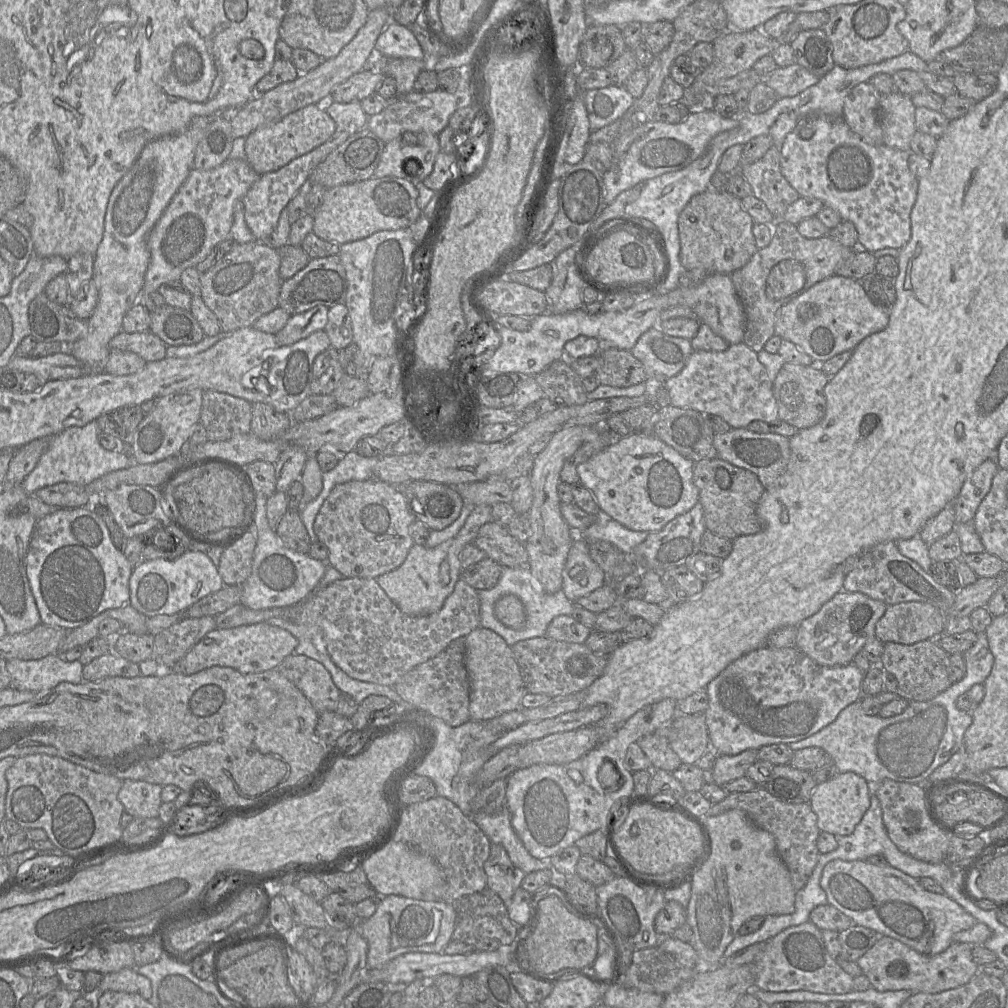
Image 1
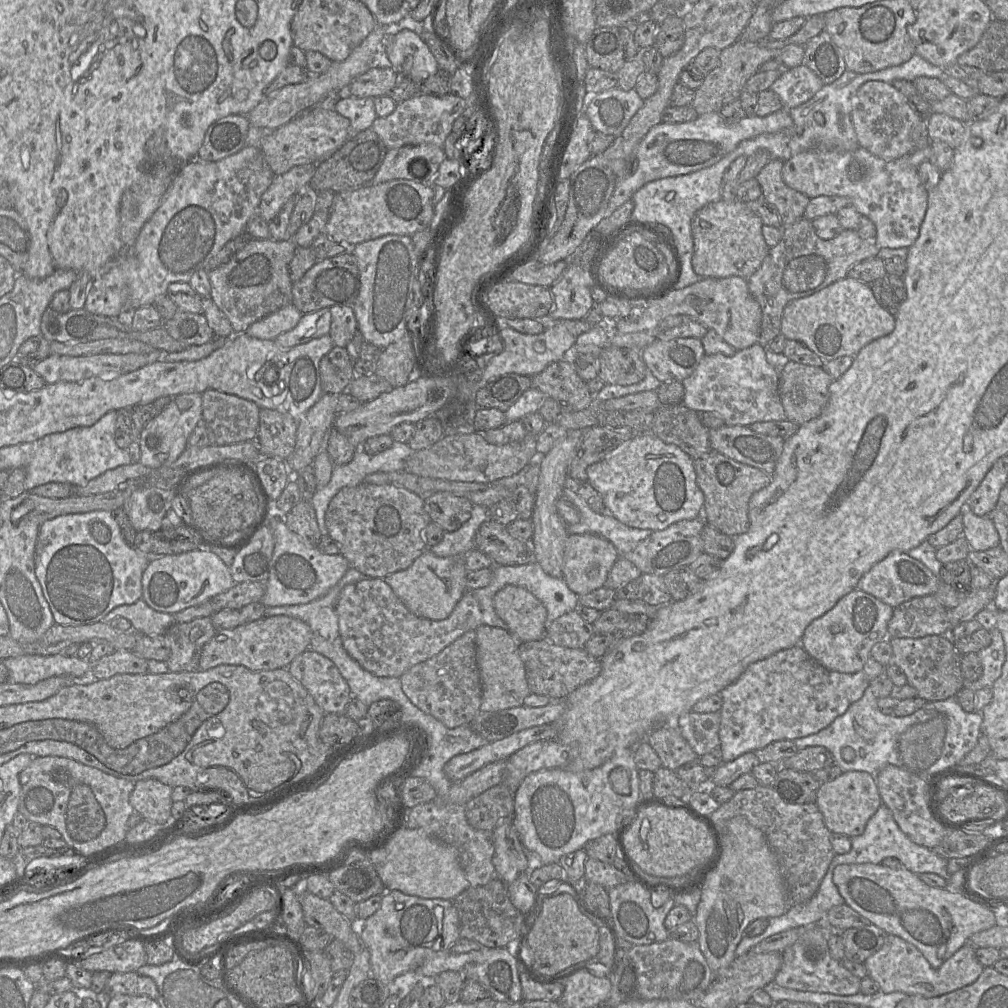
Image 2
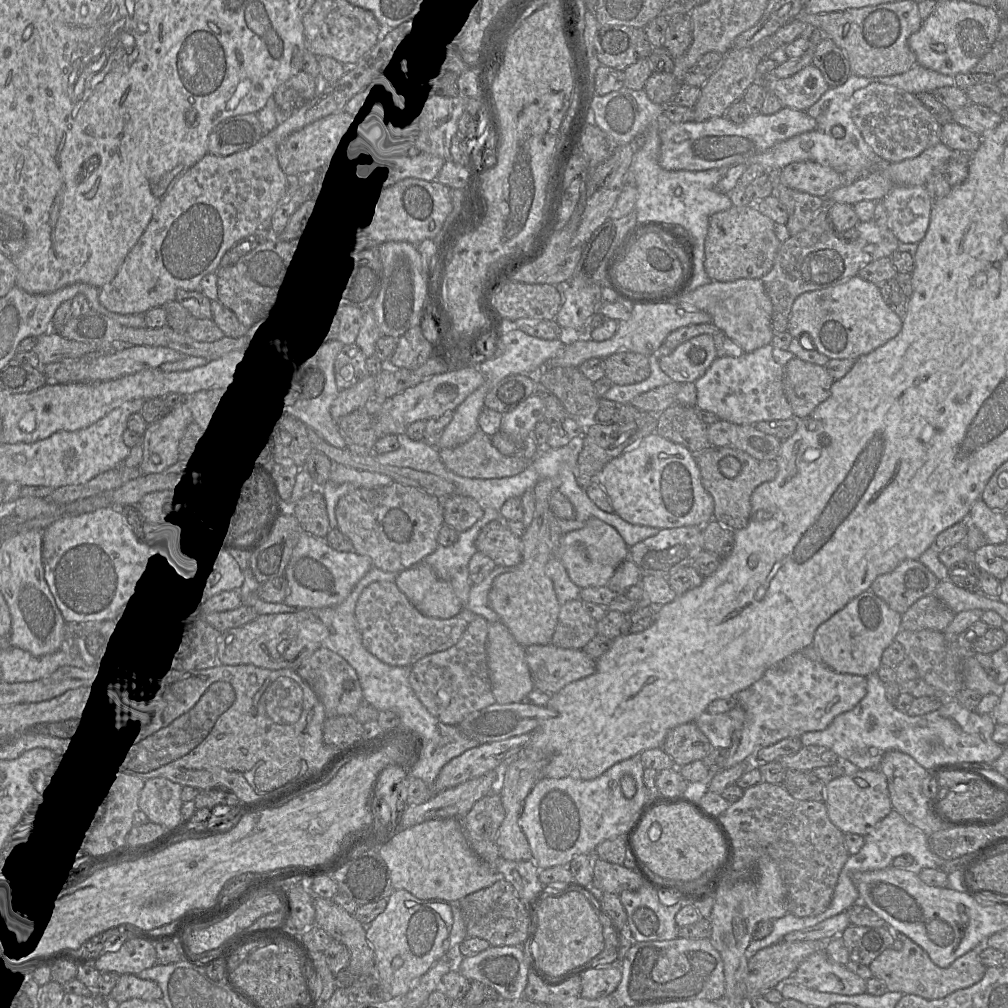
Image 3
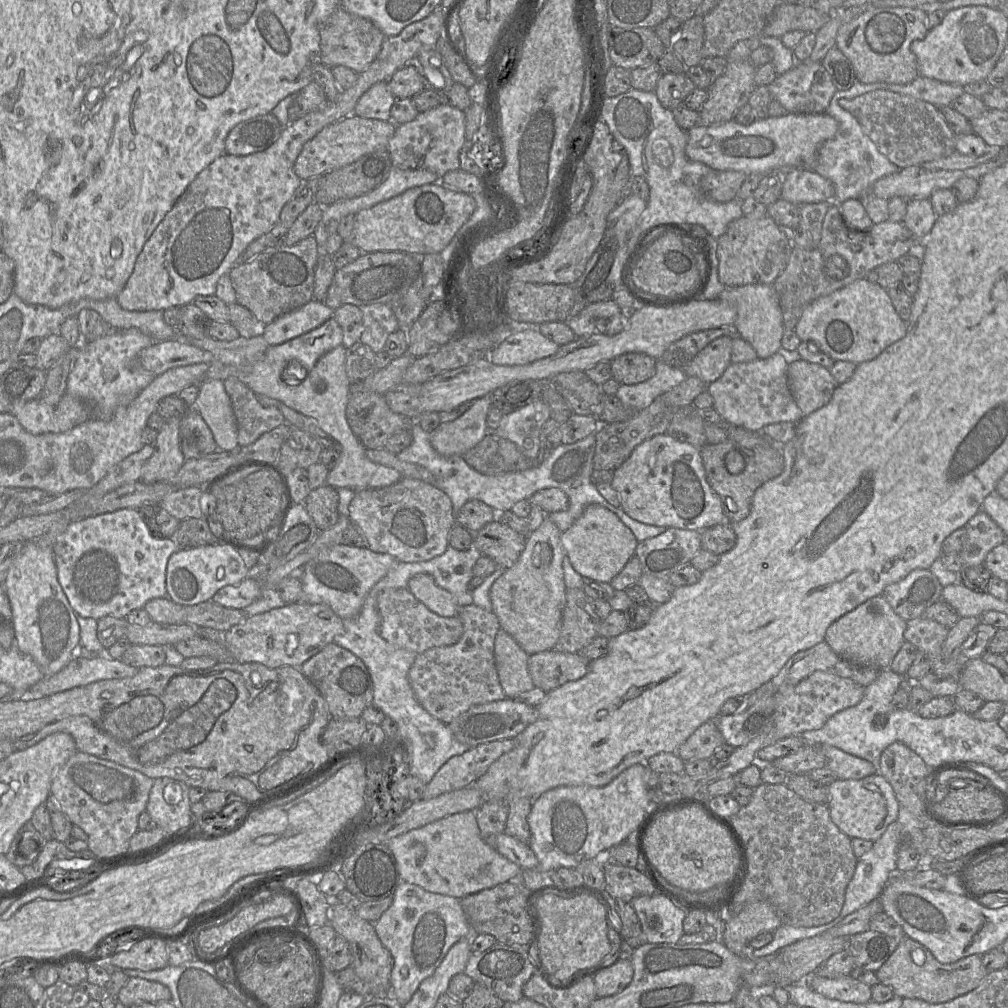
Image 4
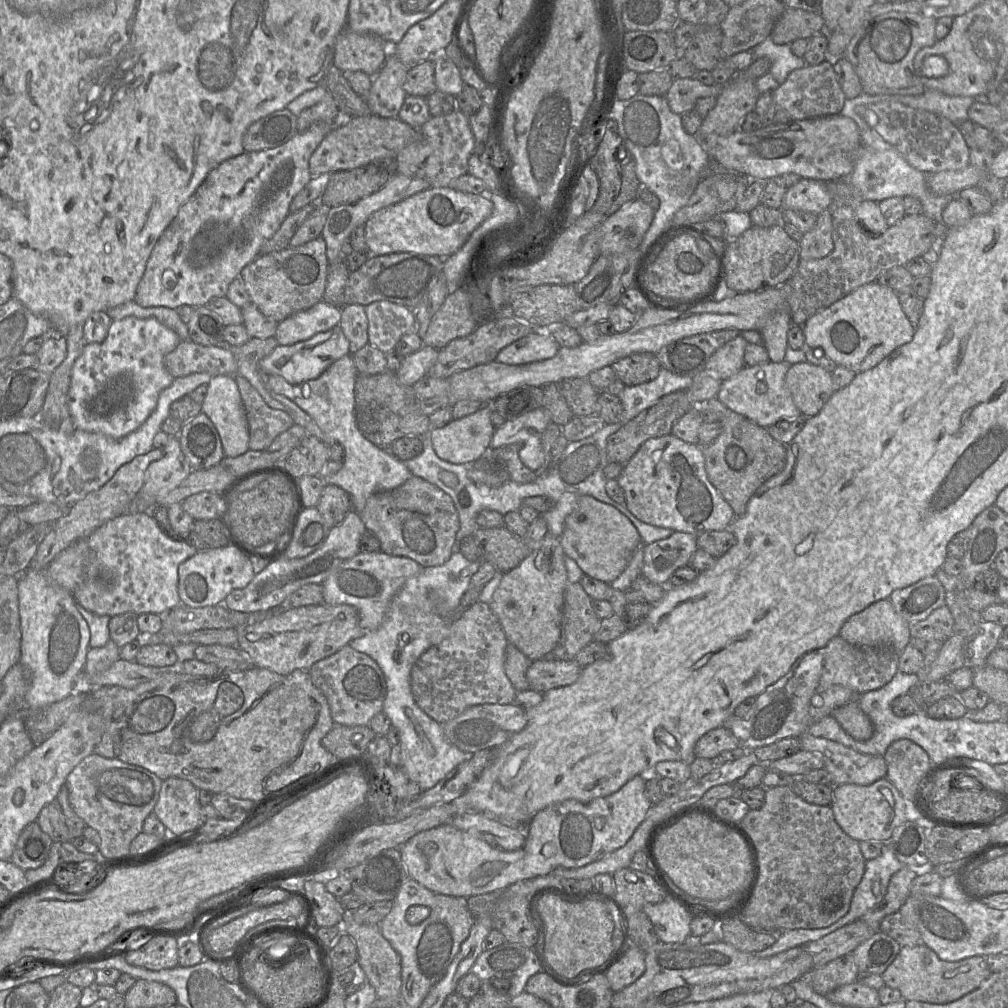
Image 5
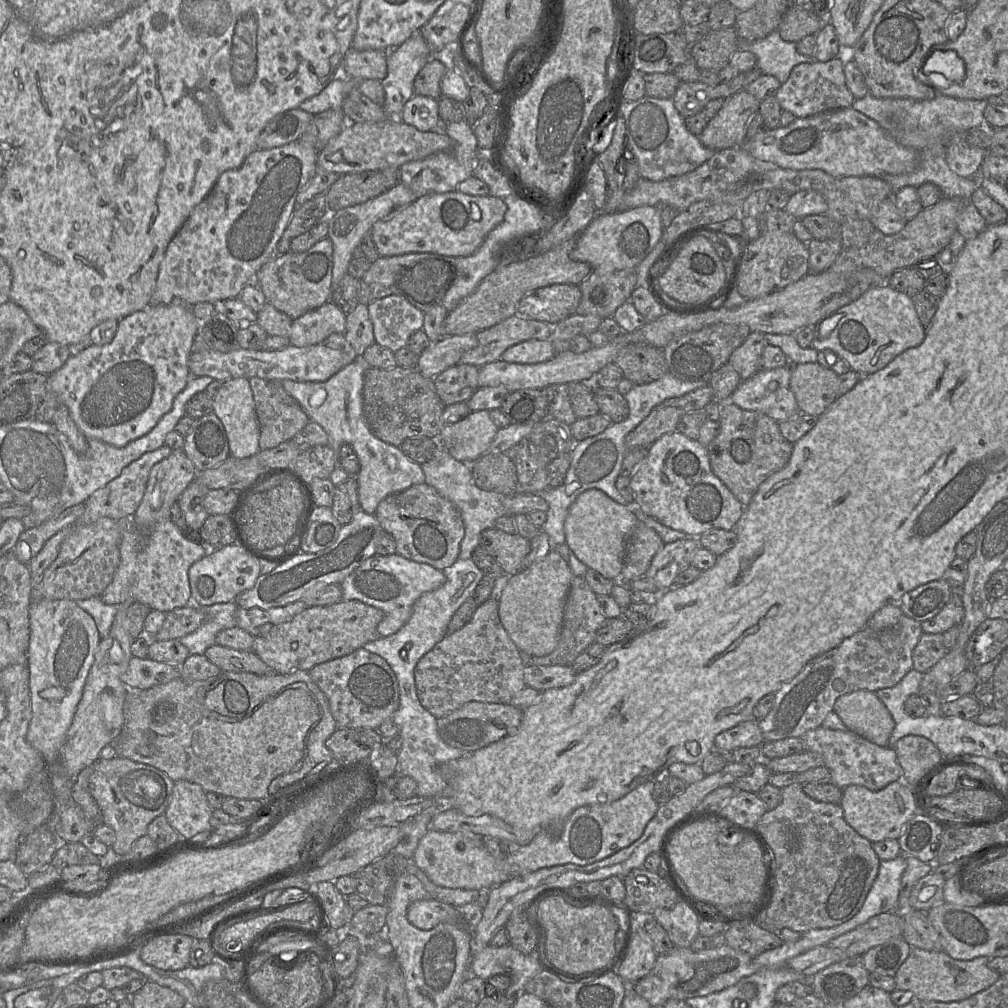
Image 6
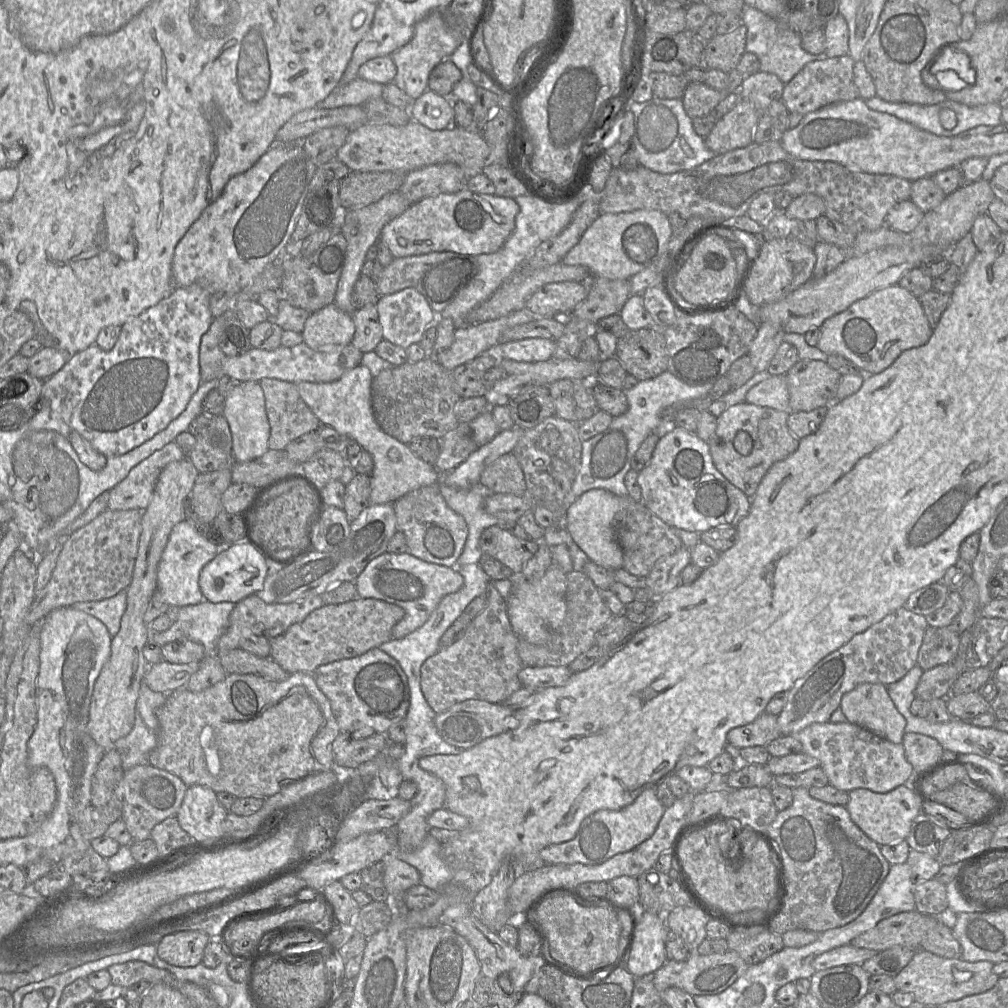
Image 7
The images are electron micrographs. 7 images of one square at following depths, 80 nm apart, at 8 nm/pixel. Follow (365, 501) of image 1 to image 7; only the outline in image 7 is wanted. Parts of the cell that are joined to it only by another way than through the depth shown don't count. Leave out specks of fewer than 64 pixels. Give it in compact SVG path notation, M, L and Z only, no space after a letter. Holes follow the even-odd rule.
M424 486L413 490L392 503L397 519L398 532L402 532L407 541L408 553L426 562L451 567L457 562L468 536L465 519L453 511L436 486Z

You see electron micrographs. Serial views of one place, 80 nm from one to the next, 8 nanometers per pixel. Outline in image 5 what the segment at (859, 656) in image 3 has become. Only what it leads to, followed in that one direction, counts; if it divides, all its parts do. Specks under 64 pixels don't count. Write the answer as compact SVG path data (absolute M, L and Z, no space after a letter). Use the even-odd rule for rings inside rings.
M889 599L878 600L849 617L839 637L865 648L887 648L901 653L911 636L909 623L894 609Z

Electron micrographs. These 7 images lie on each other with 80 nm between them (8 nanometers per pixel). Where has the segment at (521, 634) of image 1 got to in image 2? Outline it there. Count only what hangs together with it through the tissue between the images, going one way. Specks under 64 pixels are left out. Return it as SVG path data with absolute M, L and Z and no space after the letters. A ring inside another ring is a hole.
M535 561L515 566L494 566L490 584L484 588L471 590L471 594L477 599L482 612L482 624L508 630L508 626L496 614L493 605L495 594L506 585L523 587L541 601L547 611L545 621L546 631L555 619L563 614L576 610L579 604L578 595L569 589L563 577L555 578L549 576Z

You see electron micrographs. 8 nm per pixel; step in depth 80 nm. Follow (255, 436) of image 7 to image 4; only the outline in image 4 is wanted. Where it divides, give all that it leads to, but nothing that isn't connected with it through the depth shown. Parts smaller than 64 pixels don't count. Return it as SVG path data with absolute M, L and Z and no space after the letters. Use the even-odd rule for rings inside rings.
M223 380L203 381L191 410L198 412L205 420L219 450L231 452L239 447L237 424Z

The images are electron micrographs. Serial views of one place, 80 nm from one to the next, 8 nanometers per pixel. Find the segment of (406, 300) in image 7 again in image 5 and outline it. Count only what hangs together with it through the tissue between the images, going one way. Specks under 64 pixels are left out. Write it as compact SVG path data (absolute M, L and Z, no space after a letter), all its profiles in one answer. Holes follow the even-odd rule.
M376 301L365 306L368 320L368 344L383 353L395 349L399 339L406 333L416 331L417 321L414 310L388 301Z

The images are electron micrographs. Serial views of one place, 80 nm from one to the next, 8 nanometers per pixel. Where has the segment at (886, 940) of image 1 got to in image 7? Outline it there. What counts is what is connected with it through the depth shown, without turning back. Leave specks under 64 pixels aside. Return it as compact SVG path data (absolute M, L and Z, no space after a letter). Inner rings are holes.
M917 949L911 961L894 977L897 990L912 993L916 1002L924 1006L960 1000L967 996L984 993L999 980L991 961L965 961L962 958L946 958L925 949Z

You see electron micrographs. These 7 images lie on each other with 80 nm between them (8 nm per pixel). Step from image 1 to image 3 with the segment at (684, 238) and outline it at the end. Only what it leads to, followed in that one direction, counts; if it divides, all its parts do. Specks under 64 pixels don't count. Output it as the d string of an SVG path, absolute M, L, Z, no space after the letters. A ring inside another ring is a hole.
M732 206L710 216L704 242L704 269L712 281L731 282L738 279L761 279L772 268L780 245L774 233L775 223L756 207Z

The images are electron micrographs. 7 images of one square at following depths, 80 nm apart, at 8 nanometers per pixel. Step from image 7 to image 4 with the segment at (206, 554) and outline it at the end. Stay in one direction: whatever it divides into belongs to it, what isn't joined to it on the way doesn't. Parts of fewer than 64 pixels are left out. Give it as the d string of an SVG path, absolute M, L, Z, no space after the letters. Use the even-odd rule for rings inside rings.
M120 509L113 512L100 514L93 517L77 520L71 522L66 530L57 538L53 548L53 555L57 569L57 578L65 593L70 606L72 607L76 616L84 618L92 618L99 620L106 616L115 618L125 618L133 610L143 609L144 605L155 598L166 597L166 568L170 556L176 551L180 550L178 545L171 539L163 536L154 535L143 518L138 513L137 509Z

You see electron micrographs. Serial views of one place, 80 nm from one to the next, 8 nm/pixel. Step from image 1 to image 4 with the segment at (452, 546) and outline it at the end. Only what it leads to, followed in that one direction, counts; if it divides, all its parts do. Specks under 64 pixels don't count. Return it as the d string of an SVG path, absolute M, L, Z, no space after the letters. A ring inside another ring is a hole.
M417 574L409 582L407 589L430 611L442 617L458 616L460 607L456 598L439 587L428 574Z

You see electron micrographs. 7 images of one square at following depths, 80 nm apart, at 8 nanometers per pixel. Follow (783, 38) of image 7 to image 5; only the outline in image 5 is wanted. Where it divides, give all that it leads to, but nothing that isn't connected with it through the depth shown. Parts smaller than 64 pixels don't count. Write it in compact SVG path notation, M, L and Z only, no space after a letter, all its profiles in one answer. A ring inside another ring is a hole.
M770 37L751 50L755 58L767 58L770 61L769 73L781 84L795 69L802 68L806 64L803 57L796 56L790 44L777 44Z

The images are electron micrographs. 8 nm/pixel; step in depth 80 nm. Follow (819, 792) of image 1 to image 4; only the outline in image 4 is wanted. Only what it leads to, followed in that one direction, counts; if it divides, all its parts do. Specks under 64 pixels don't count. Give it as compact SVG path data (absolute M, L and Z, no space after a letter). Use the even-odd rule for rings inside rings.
M878 772L859 780L837 779L828 786L827 807L833 823L850 839L860 838L875 842L894 822L901 809L891 785Z

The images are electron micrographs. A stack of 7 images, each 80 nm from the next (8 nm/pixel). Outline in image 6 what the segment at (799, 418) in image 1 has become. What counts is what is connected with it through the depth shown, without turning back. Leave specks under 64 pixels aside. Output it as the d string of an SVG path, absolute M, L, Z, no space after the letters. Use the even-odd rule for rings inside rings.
M816 363L792 366L790 389L795 397L801 414L819 417L838 397L839 375Z

